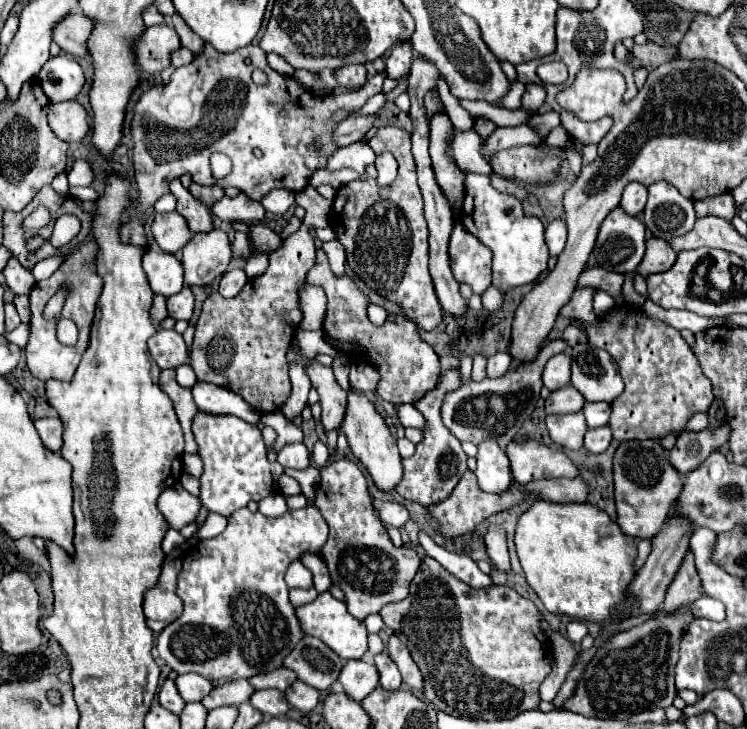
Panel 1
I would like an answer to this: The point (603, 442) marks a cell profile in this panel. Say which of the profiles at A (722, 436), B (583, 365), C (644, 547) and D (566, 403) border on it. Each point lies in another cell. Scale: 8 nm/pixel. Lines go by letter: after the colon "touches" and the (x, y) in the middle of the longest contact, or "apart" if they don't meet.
A: apart
B: apart
C: apart
D: apart

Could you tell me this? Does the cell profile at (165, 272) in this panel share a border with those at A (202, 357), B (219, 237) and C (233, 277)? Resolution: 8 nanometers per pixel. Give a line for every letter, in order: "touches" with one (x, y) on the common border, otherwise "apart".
A: apart
B: touches (182, 268)
C: apart

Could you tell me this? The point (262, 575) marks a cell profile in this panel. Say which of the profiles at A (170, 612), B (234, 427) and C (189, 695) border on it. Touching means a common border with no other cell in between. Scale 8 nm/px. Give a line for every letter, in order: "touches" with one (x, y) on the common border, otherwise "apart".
A: touches (178, 597)
B: touches (235, 511)
C: touches (200, 675)

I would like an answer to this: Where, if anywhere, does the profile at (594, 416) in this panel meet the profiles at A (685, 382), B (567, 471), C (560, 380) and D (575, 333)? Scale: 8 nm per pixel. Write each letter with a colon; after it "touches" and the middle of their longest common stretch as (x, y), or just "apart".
A: touches (610, 413)
B: apart
C: apart
D: apart

